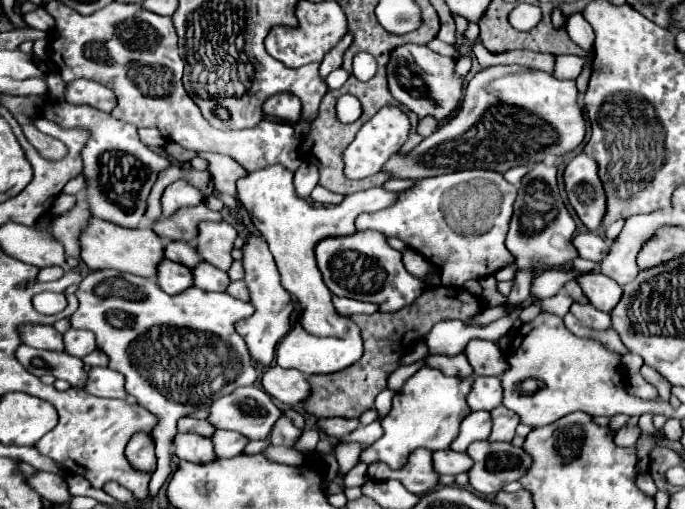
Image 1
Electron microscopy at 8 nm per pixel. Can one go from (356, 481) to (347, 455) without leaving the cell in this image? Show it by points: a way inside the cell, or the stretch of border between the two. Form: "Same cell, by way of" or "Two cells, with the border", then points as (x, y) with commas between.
Two cells, with the border (345, 478), (350, 469), (352, 469), (352, 467), (354, 467), (354, 465), (356, 465), (356, 463), (358, 463), (358, 461), (360, 460)

